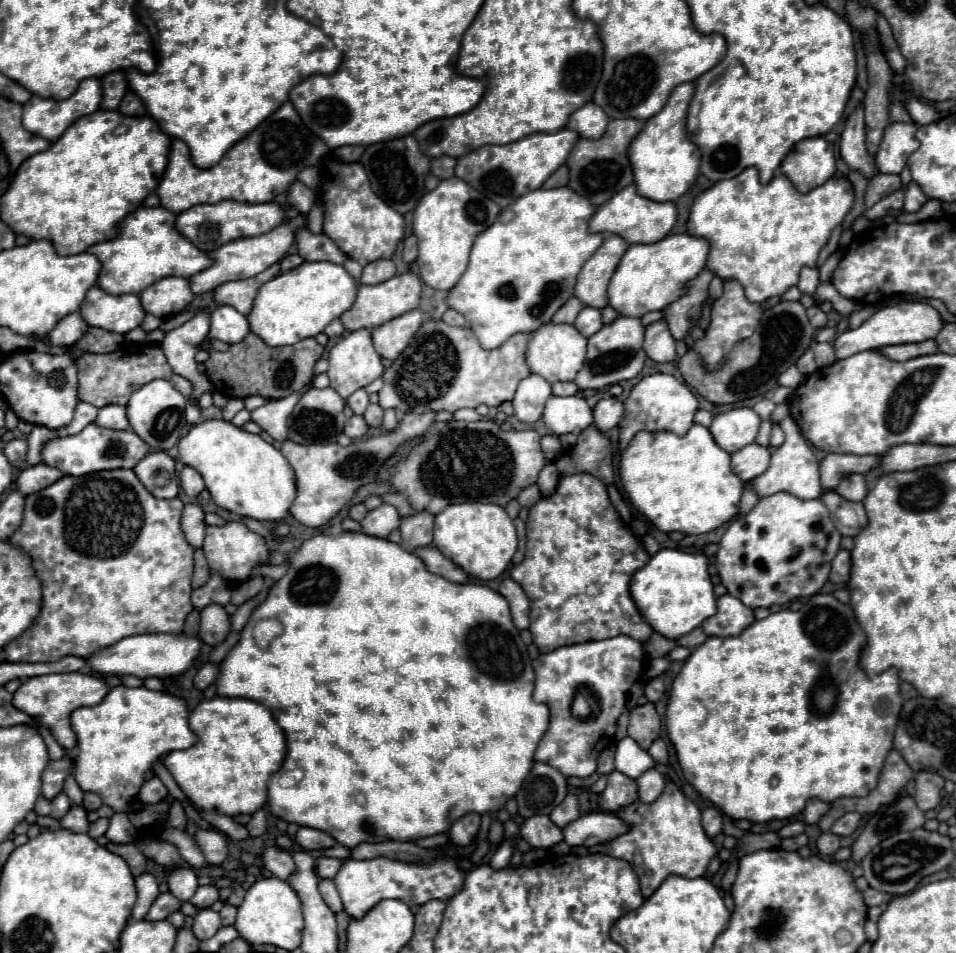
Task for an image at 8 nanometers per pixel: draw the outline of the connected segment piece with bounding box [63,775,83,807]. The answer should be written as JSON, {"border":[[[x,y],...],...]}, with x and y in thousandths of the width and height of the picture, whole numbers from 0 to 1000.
{"border":[[[72,813],[70,817],[68,817],[68,826],[66,826],[66,830],[70,832],[70,836],[74,838],[74,843],[76,845],[87,845],[87,830],[83,828],[83,824],[78,822],[78,817],[76,817],[76,813]]]}

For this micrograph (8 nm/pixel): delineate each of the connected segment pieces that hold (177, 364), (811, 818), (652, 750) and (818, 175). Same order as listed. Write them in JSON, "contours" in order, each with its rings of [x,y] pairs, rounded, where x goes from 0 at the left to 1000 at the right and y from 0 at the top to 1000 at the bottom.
{"contours":[[[[210,326],[210,328],[206,328],[202,335],[198,335],[196,339],[191,339],[189,343],[173,349],[173,356],[171,356],[171,360],[168,360],[168,366],[171,366],[173,375],[175,375],[175,381],[179,383],[181,391],[194,396],[194,398],[202,404],[202,414],[196,417],[194,427],[194,438],[196,438],[198,444],[206,444],[206,442],[208,442],[208,435],[210,435],[210,429],[208,429],[208,425],[206,425],[208,417],[210,417],[212,412],[223,412],[223,410],[225,410],[223,404],[221,404],[221,400],[217,398],[217,393],[214,393],[212,389],[208,389],[208,385],[206,385],[206,381],[204,381],[204,370],[206,370],[206,366],[210,364],[210,360],[217,356],[217,349],[219,349],[219,328]]],[[[857,838],[844,841],[844,847],[842,847],[842,851],[840,851],[840,861],[846,864],[846,866],[850,866],[850,864],[855,864],[855,861],[859,859],[859,855],[863,855],[865,851],[867,851],[867,843],[857,841]]],[[[687,775],[687,778],[683,778],[683,782],[679,784],[679,792],[687,799],[687,801],[698,801],[698,782],[691,778],[691,775]]],[[[861,144],[836,148],[819,167],[817,182],[825,186],[836,203],[846,203],[848,198],[865,192],[873,182],[871,152]]]]}

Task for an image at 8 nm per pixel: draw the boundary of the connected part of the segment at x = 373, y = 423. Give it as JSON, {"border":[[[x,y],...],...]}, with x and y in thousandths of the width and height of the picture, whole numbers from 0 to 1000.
{"border":[[[386,425],[384,431],[380,433],[380,438],[382,438],[386,448],[396,448],[399,440],[401,440],[401,429],[396,425]]]}

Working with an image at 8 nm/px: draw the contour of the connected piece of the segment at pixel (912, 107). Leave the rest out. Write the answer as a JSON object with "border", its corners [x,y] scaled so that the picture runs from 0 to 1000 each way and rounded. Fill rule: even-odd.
{"border":[[[951,104],[949,108],[951,108],[951,110],[949,110],[949,116],[951,116],[953,125],[955,125],[959,131],[970,131],[970,129],[976,129],[976,127],[982,125],[980,116],[978,116],[974,110],[970,110],[970,108],[965,108],[965,106],[959,106],[959,104],[957,104],[957,106]]]}

